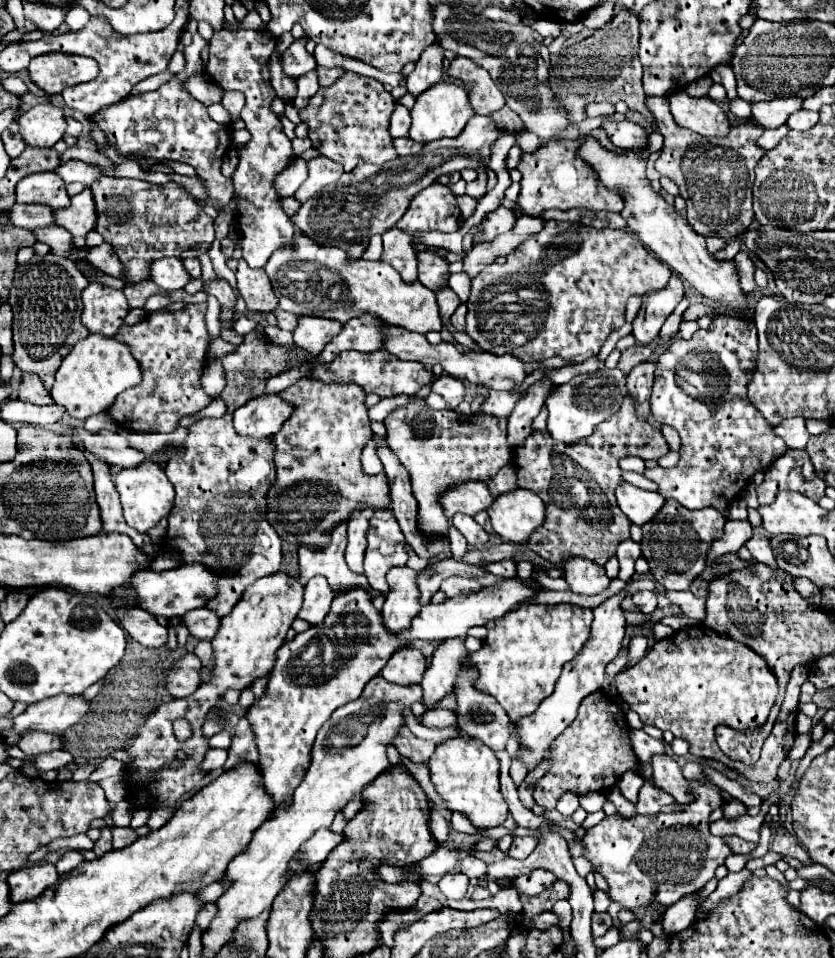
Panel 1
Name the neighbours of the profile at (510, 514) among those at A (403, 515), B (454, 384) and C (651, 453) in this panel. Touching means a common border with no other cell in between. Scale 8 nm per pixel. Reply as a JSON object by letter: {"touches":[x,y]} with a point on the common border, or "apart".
{"A":"apart","B":"apart","C":{"touches":[544,505]}}

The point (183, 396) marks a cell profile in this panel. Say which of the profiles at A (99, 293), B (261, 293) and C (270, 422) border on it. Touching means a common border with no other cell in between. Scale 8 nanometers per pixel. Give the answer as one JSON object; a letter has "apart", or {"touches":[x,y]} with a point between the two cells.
{"A":{"touches":[118,330]},"B":"apart","C":"apart"}

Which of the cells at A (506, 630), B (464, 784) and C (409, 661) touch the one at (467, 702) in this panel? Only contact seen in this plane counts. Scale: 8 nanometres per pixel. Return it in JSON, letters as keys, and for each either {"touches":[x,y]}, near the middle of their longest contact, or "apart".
{"A":{"touches":[486,692]},"B":{"touches":[481,741]},"C":"apart"}

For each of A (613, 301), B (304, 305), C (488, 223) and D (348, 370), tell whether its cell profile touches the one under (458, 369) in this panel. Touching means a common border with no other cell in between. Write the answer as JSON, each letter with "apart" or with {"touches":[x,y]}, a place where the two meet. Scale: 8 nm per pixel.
{"A":{"touches":[516,356]},"B":{"touches":[407,329]},"C":"apart","D":{"touches":[402,359]}}

